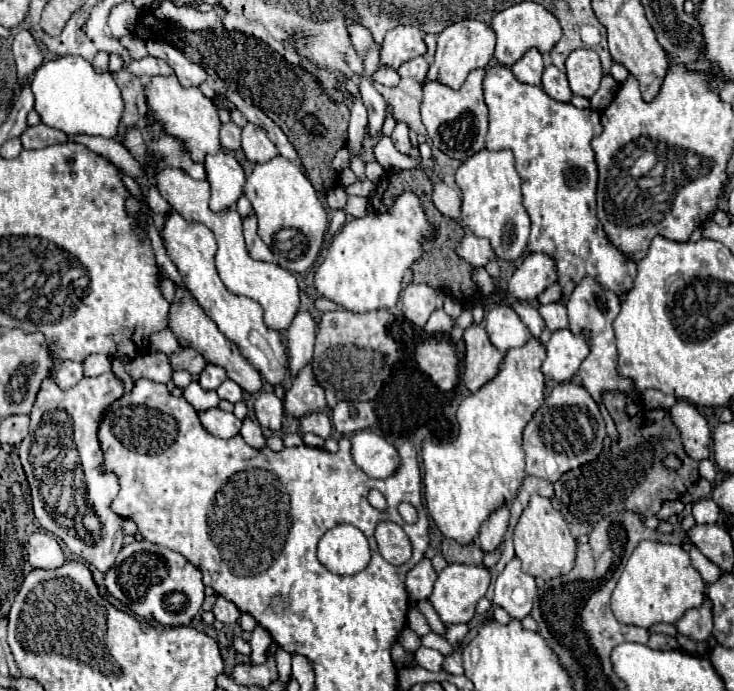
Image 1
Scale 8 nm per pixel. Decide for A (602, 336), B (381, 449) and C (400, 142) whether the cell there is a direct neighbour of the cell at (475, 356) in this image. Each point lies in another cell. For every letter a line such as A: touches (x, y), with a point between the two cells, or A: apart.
A: apart
B: apart
C: apart

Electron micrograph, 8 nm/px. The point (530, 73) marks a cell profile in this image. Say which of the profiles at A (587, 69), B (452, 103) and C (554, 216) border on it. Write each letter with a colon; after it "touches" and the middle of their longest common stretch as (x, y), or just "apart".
A: apart
B: apart
C: touches (520, 81)

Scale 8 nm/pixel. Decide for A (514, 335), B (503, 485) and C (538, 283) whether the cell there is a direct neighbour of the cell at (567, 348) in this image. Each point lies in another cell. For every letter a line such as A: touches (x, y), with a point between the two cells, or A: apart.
A: apart
B: touches (543, 362)
C: apart

